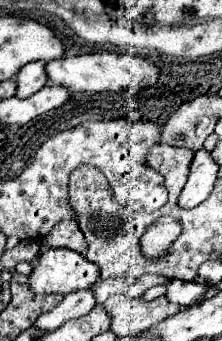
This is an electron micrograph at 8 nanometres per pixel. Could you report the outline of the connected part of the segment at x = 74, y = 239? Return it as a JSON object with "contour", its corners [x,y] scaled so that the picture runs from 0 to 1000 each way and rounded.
{"contour":[[[279,645],[261,651],[185,713],[207,727],[306,727],[378,745],[387,739],[387,704],[333,645]]]}

